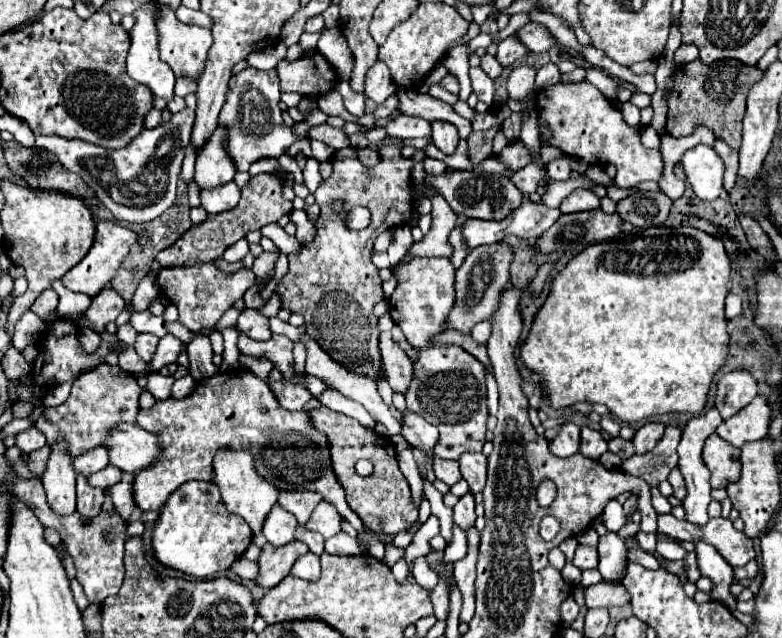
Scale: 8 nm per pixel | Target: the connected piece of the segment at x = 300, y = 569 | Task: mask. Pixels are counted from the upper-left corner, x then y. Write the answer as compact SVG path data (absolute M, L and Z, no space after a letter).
M306 553L302 555L292 571L290 571L294 577L300 577L300 579L308 579L308 581L318 581L320 579L320 557L314 555L314 553Z

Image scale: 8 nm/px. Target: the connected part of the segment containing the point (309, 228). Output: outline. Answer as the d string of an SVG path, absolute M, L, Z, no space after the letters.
M292 209L292 211L288 213L288 217L290 217L290 221L294 221L296 227L298 227L298 232L296 232L295 237L299 243L303 245L312 242L316 234L316 229L315 225L312 225L312 223L308 221L306 211L296 211L296 209Z

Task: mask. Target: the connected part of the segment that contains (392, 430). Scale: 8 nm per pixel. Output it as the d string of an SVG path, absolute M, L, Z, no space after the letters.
M308 339L308 341L306 341L306 365L304 365L304 371L306 371L306 375L312 375L312 377L318 377L318 379L326 381L330 387L334 387L336 391L340 391L344 397L362 403L362 405L366 407L366 411L374 417L374 421L384 423L384 425L388 427L388 435L390 435L390 437L400 433L400 425L396 423L396 419L392 417L390 409L382 403L382 399L380 399L380 395L378 395L378 391L376 391L376 381L374 381L370 375L358 373L358 371L354 371L354 369L350 369L350 367L338 363L336 359L332 359L326 351L322 351L322 347L320 347L314 339Z

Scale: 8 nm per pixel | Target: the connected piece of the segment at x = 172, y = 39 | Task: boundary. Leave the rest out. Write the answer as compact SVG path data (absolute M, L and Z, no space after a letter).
M154 3L152 5L152 13L154 13L154 25L158 29L158 51L160 51L160 59L166 61L176 75L186 75L192 79L198 79L204 61L206 61L206 53L212 47L212 33L202 29L202 27L190 27L184 25L176 19L176 11L170 9L168 5L162 3Z

